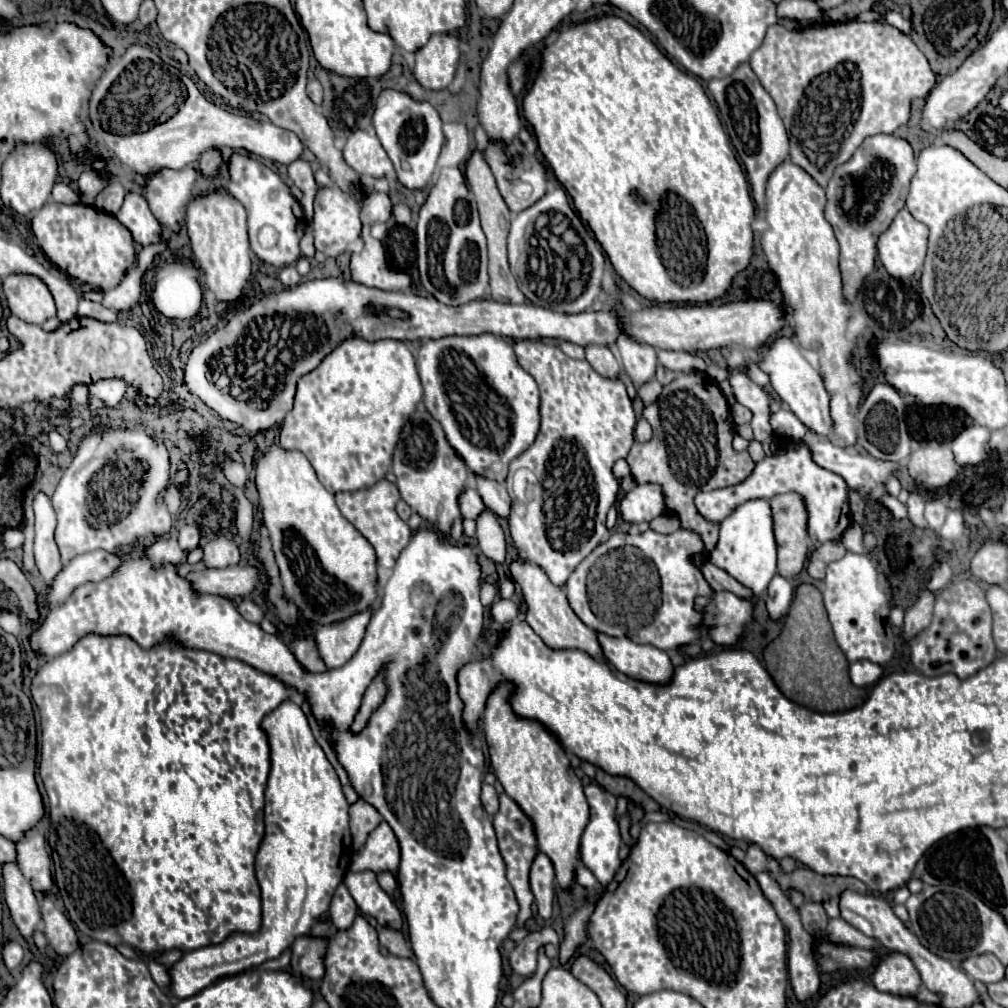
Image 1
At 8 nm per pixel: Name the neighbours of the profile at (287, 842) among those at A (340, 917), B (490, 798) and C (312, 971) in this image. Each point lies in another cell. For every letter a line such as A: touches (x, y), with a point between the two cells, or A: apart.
A: touches (332, 896)
B: apart
C: touches (298, 938)

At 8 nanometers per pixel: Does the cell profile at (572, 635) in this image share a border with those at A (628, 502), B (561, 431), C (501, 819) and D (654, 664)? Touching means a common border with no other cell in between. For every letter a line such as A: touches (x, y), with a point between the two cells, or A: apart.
A: apart
B: touches (542, 569)
C: apart
D: touches (601, 647)

